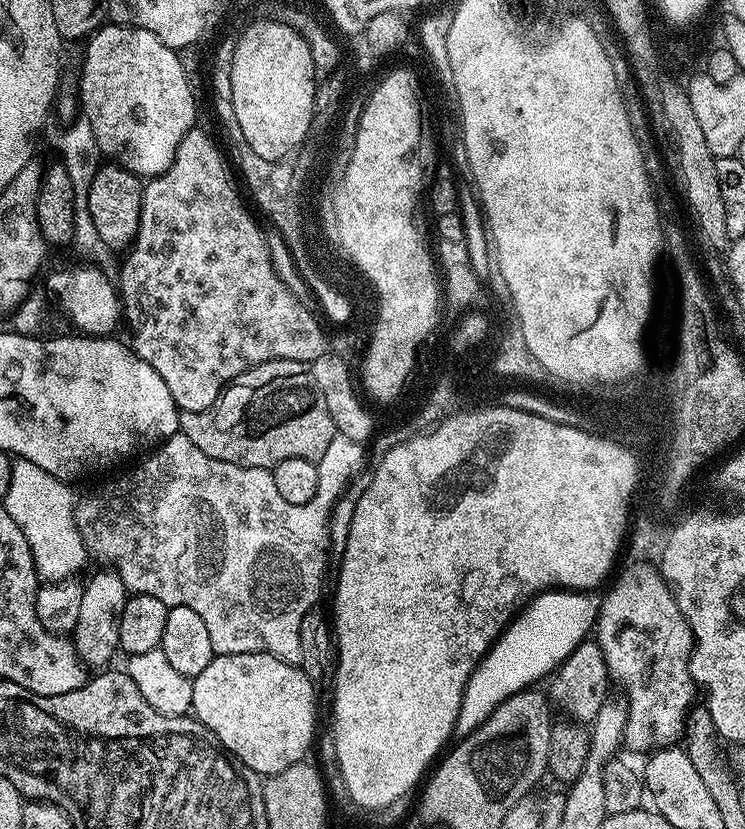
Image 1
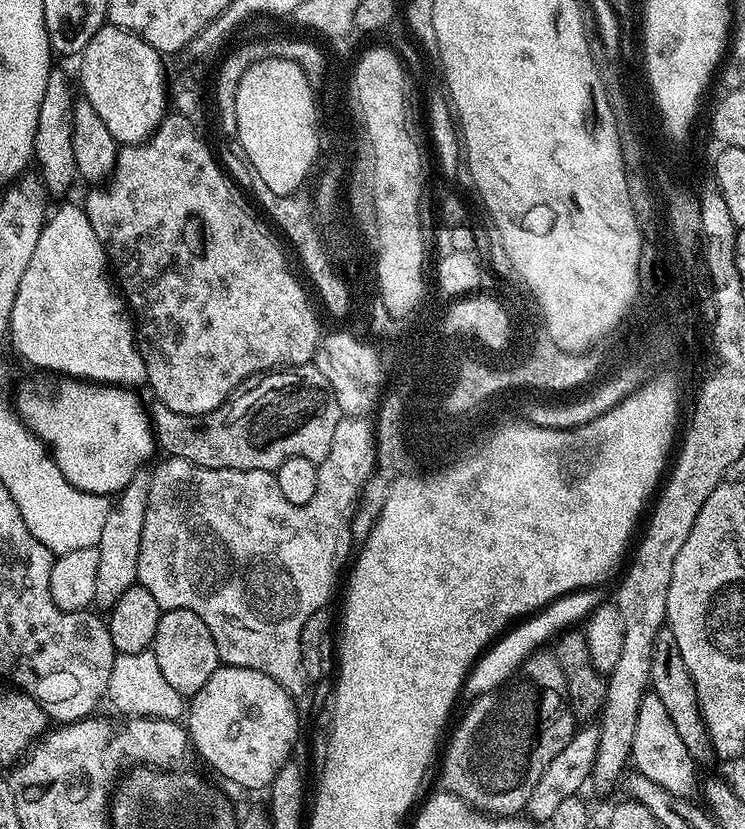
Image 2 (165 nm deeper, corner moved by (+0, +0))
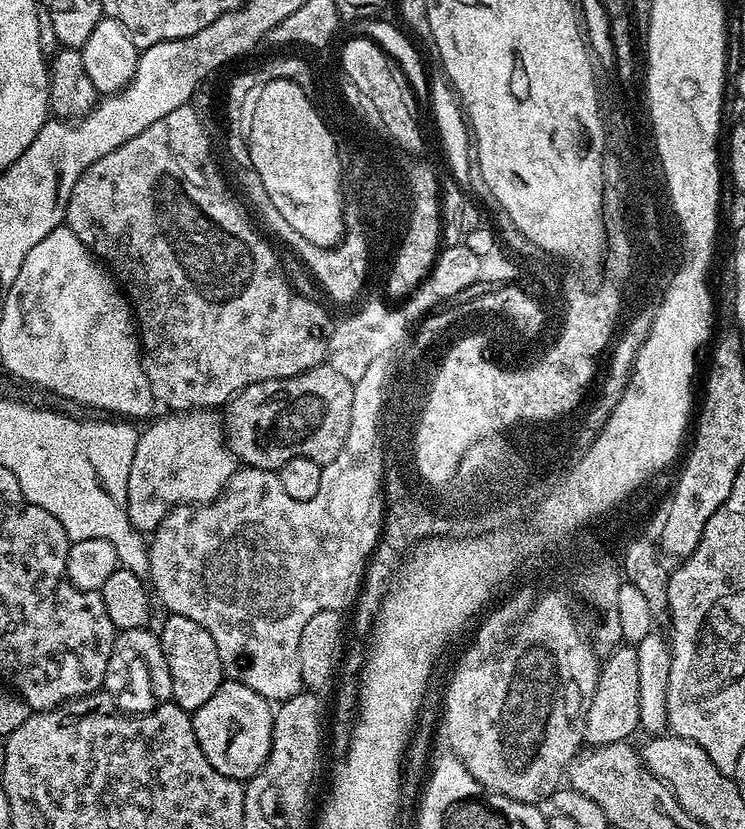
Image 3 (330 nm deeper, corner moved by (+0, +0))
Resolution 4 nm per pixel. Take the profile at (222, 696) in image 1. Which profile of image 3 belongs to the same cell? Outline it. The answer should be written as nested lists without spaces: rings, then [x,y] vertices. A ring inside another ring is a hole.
[[[225,679],[213,696],[191,713],[194,734],[202,754],[218,770],[230,778],[247,782],[256,775],[272,749],[272,717],[274,708],[262,694],[250,690],[237,680]]]

